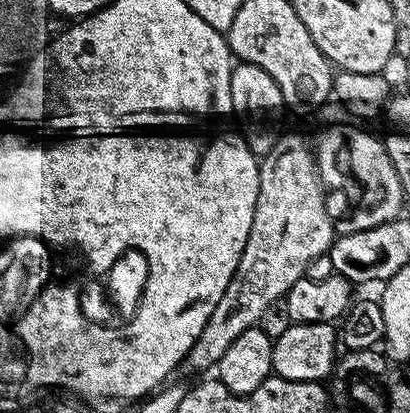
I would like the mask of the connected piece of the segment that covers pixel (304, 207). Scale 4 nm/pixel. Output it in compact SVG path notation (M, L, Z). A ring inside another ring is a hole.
M282 133L275 148L267 152L259 162L261 175L259 176L259 192L257 193L257 207L255 216L251 220L251 232L247 236L247 244L243 248L243 256L237 265L237 271L231 276L231 284L227 284L227 292L215 304L215 312L211 312L211 320L203 328L203 332L195 340L195 344L185 357L184 365L193 370L212 371L217 361L231 348L235 336L247 332L247 328L260 323L267 304L284 298L285 294L295 284L295 280L305 277L305 270L319 256L328 254L329 246L333 243L335 231L331 216L327 216L325 203L325 187L321 185L321 177L317 175L317 159L314 151L305 143L301 134Z

